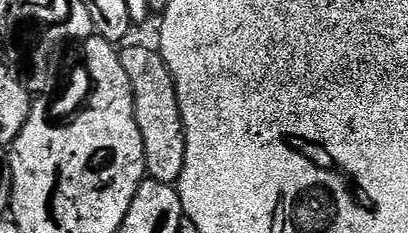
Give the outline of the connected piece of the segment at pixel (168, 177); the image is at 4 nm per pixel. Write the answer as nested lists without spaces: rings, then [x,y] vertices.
[[[127,46],[119,50],[121,68],[129,76],[133,88],[137,128],[141,128],[147,178],[152,182],[175,186],[185,168],[185,144],[187,136],[183,133],[183,117],[177,100],[177,88],[163,55],[158,49],[147,46]]]

